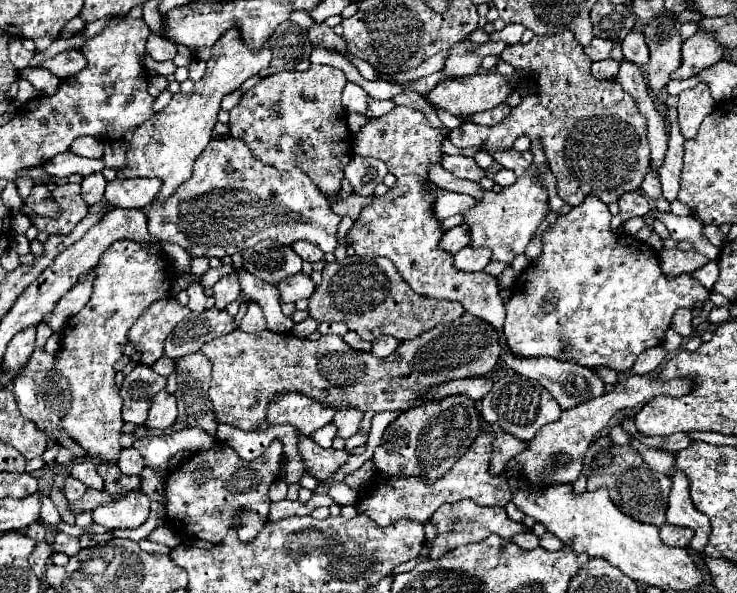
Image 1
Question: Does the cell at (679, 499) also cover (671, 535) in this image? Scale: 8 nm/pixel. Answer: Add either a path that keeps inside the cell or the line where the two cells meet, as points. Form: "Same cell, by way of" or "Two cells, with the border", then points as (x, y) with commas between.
Two cells, with the border (667, 523), (674, 526), (688, 527), (694, 530), (694, 537), (692, 538), (692, 541), (690, 542), (688, 548)

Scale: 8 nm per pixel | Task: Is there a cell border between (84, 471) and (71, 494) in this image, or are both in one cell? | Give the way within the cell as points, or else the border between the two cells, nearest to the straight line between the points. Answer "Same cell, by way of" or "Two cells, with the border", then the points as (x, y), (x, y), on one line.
Two cells, with the border (71, 475), (74, 478), (80, 480), (80, 482), (82, 482), (82, 484), (87, 489)

